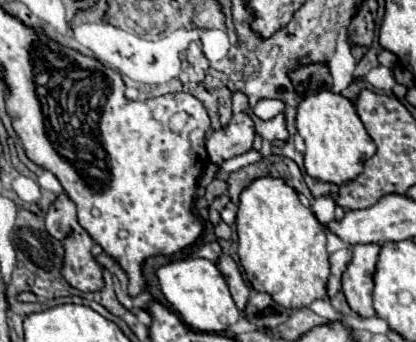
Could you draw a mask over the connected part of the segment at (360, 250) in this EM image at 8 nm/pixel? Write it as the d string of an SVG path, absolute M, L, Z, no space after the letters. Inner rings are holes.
M356 244L352 248L354 256L342 276L342 292L354 312L362 318L376 316L372 308L372 290L374 290L374 272L380 254L378 244Z

